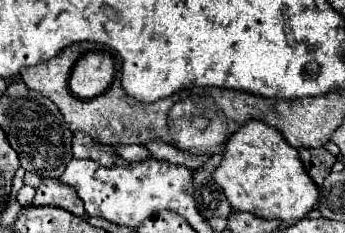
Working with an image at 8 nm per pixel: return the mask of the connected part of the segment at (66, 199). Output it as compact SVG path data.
M42 179L40 187L36 189L34 205L52 205L52 207L62 207L78 217L84 217L84 205L82 199L78 199L76 191L62 183L60 179Z

